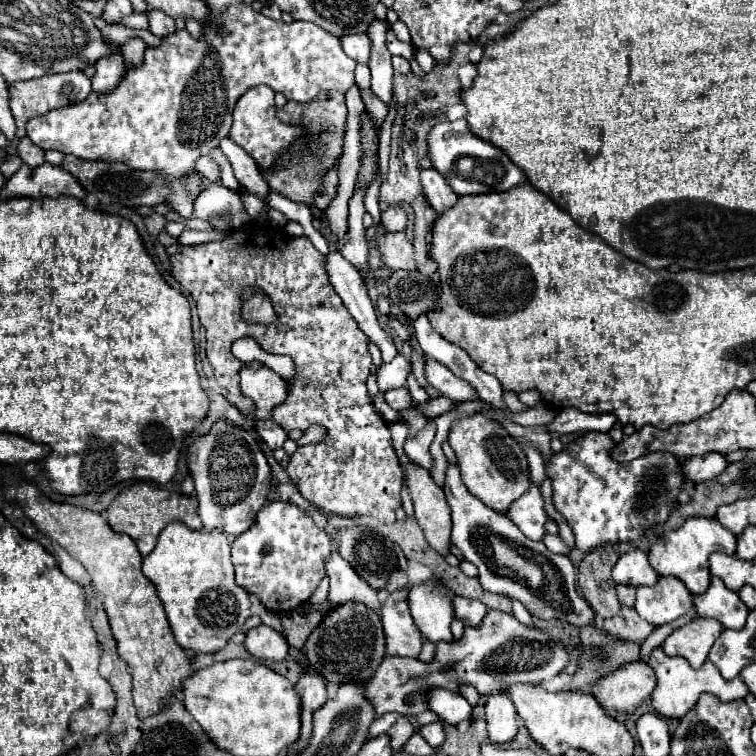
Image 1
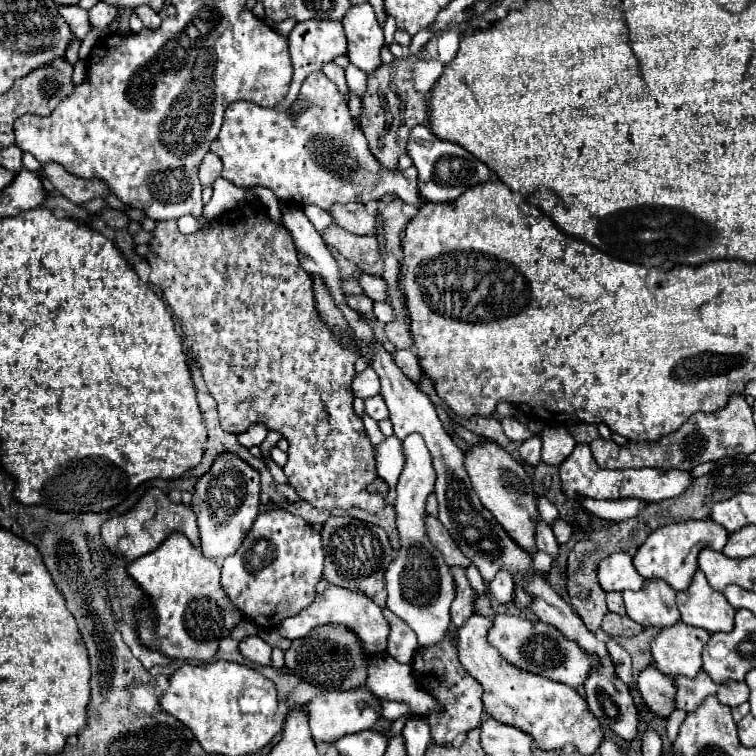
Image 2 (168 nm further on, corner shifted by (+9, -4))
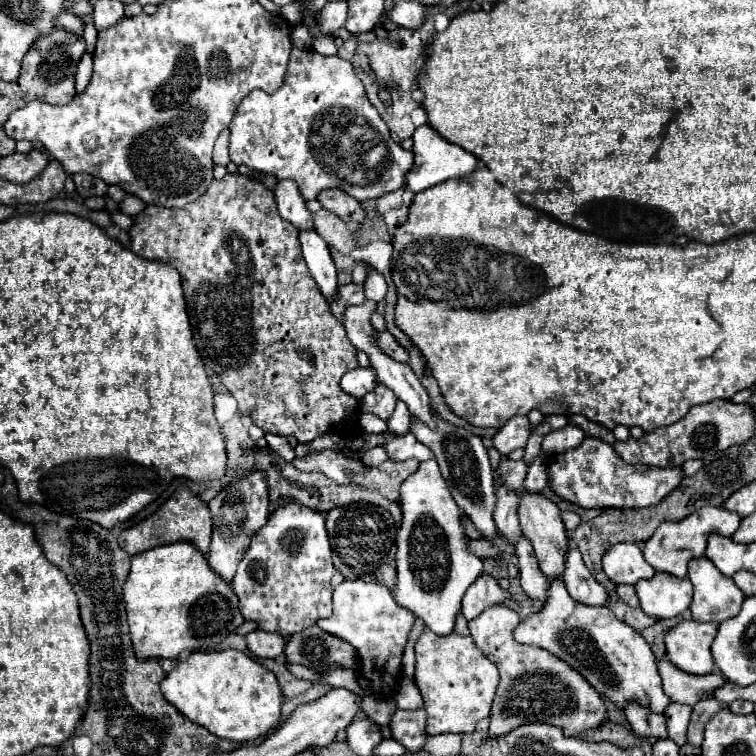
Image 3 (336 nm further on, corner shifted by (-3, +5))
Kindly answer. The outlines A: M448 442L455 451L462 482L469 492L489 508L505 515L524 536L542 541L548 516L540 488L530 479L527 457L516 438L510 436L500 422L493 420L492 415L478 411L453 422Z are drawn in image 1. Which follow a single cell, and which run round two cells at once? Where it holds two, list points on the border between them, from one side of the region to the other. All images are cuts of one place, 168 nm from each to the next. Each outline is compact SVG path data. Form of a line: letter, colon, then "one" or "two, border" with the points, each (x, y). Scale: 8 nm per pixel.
A: two, border (531, 480), (528, 483), (528, 488), (501, 512)

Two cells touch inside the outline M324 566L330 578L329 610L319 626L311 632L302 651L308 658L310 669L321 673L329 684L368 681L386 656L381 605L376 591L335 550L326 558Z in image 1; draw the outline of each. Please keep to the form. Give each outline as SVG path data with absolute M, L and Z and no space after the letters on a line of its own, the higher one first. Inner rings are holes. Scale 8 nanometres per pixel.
M337 551L331 552L324 566L326 575L330 578L329 610L346 605L346 602L361 602L370 609L380 611L381 605L374 588L371 588Z
M346 602L327 611L319 626L311 632L302 651L310 669L321 673L329 684L368 681L386 656L386 639L380 611L361 602Z

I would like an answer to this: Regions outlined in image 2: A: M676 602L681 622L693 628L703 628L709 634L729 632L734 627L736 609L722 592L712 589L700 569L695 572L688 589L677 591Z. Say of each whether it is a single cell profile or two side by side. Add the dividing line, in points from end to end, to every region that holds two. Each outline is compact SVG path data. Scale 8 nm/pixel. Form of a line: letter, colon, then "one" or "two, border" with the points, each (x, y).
A: one

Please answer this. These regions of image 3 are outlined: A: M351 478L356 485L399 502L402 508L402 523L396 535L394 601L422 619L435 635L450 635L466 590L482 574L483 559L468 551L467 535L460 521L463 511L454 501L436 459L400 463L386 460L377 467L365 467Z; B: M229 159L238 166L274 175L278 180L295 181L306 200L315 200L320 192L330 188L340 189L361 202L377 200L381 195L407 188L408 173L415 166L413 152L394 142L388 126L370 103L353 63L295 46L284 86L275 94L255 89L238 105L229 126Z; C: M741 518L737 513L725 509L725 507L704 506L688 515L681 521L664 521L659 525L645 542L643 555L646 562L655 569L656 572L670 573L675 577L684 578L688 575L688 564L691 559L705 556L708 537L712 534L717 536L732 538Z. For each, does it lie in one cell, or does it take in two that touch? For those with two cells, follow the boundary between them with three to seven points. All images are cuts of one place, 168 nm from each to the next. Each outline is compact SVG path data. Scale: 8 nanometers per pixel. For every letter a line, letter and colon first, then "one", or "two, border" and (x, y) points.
A: two, border (420, 462), (416, 469), (399, 486), (399, 501)
B: one
C: one

